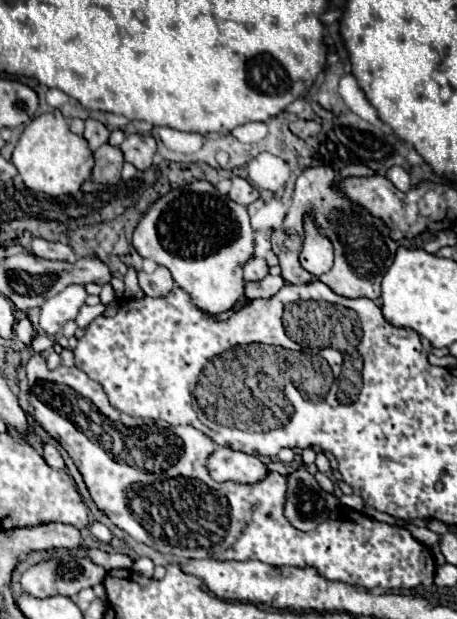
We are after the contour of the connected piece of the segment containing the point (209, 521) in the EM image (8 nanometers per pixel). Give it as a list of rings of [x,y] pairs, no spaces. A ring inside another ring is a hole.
[[[34,354],[28,364],[26,364],[26,374],[28,374],[28,384],[30,384],[30,402],[34,406],[34,416],[36,420],[42,424],[42,428],[52,436],[56,438],[66,450],[68,454],[72,456],[74,464],[78,466],[80,474],[84,476],[84,482],[90,490],[90,496],[92,500],[96,502],[96,506],[118,526],[122,528],[126,534],[130,534],[134,540],[150,546],[150,548],[156,548],[158,552],[162,554],[172,554],[176,558],[196,558],[196,560],[202,560],[202,558],[216,558],[216,560],[238,560],[238,562],[244,562],[244,560],[260,560],[264,564],[270,564],[270,566],[296,566],[296,568],[314,568],[320,576],[324,576],[326,580],[332,580],[332,582],[344,582],[344,584],[352,584],[352,586],[358,586],[358,588],[364,588],[364,590],[378,590],[378,588],[384,588],[384,590],[414,590],[418,586],[430,586],[434,582],[434,572],[436,572],[436,558],[432,554],[432,550],[424,544],[420,544],[408,530],[400,528],[400,526],[390,526],[390,524],[384,524],[384,522],[376,522],[372,518],[368,518],[366,514],[362,512],[352,512],[352,510],[340,510],[336,512],[336,518],[330,520],[330,524],[320,524],[316,526],[314,530],[310,532],[300,532],[296,528],[292,528],[292,524],[288,524],[286,516],[284,516],[284,476],[278,474],[278,472],[270,472],[266,480],[258,482],[258,484],[238,484],[238,482],[214,482],[208,474],[208,468],[206,468],[206,462],[208,462],[208,456],[214,452],[214,442],[210,436],[206,436],[204,432],[192,428],[192,426],[164,426],[164,424],[158,424],[156,422],[156,456],[146,456],[138,446],[138,440],[140,434],[144,432],[142,426],[148,426],[144,424],[146,420],[136,420],[116,408],[110,406],[102,386],[94,380],[90,380],[80,368],[72,366],[58,366],[56,370],[48,370],[46,368],[46,360],[40,356],[40,354]],[[140,484],[156,484],[156,488],[140,488]]]

